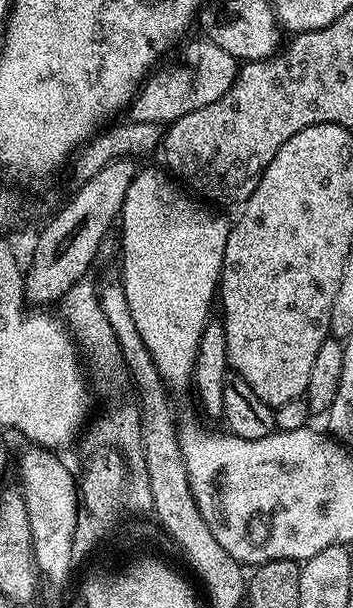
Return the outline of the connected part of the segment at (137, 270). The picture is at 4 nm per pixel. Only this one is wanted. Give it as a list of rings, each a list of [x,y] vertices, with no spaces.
[[[154,167],[139,170],[132,185],[128,185],[120,216],[120,282],[128,297],[132,321],[136,321],[136,329],[140,329],[140,337],[144,337],[144,345],[148,345],[163,381],[171,388],[189,388],[200,333],[212,319],[210,306],[216,303],[231,224],[224,216],[213,215],[209,206],[191,197],[162,171]]]

